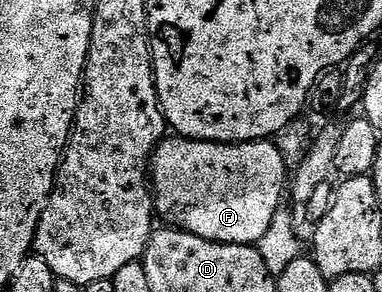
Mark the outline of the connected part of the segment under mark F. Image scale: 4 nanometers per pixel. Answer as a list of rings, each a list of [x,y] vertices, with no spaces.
[[[166,137],[157,144],[151,160],[151,190],[155,196],[155,211],[158,216],[166,219],[170,228],[179,231],[190,231],[192,235],[203,237],[216,243],[243,243],[246,245],[260,244],[262,237],[271,229],[271,221],[275,213],[283,205],[283,196],[287,191],[287,168],[283,153],[279,153],[276,142],[258,141],[255,143],[204,143],[201,139],[184,137]]]

